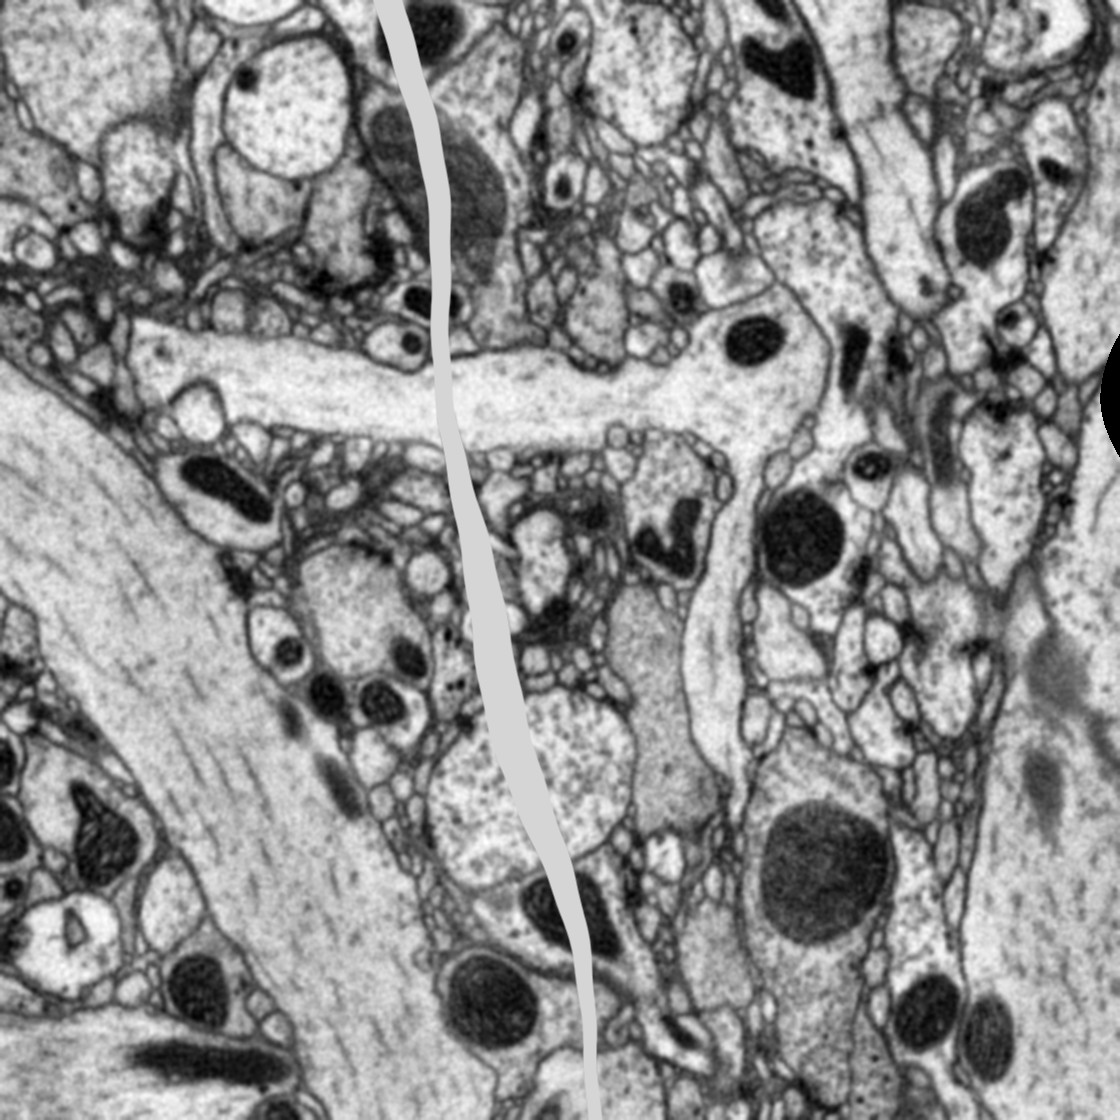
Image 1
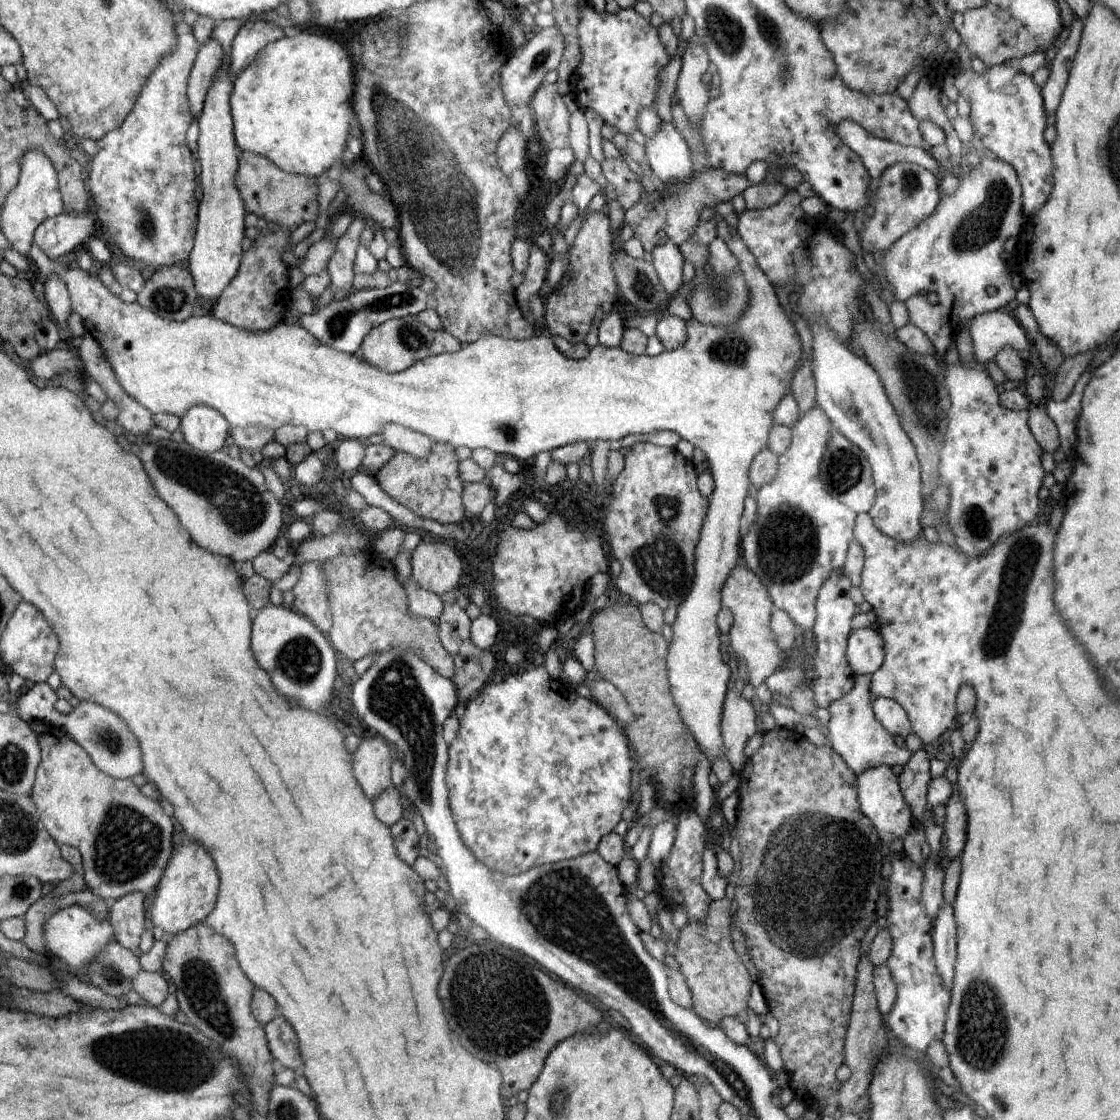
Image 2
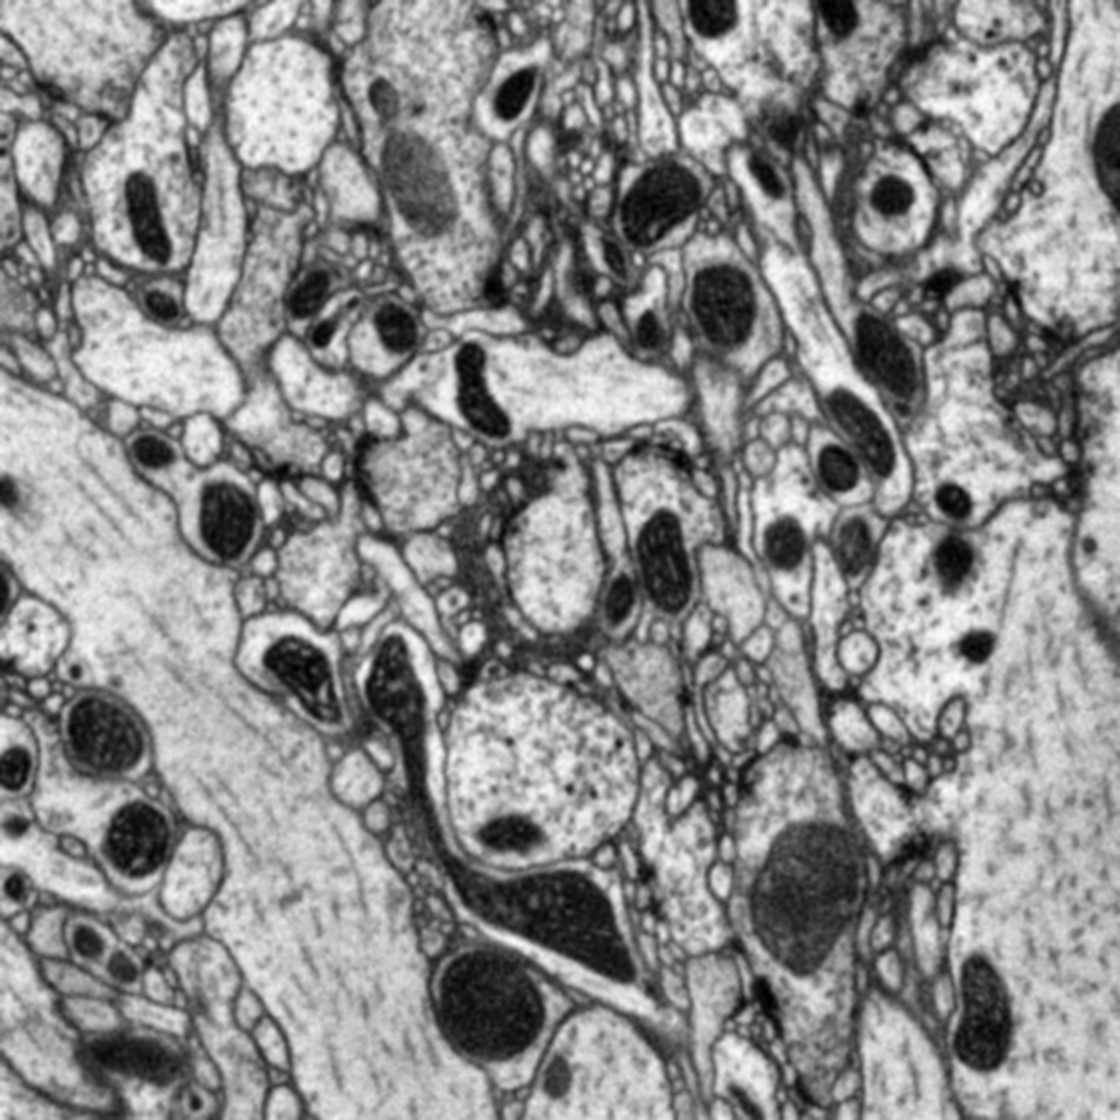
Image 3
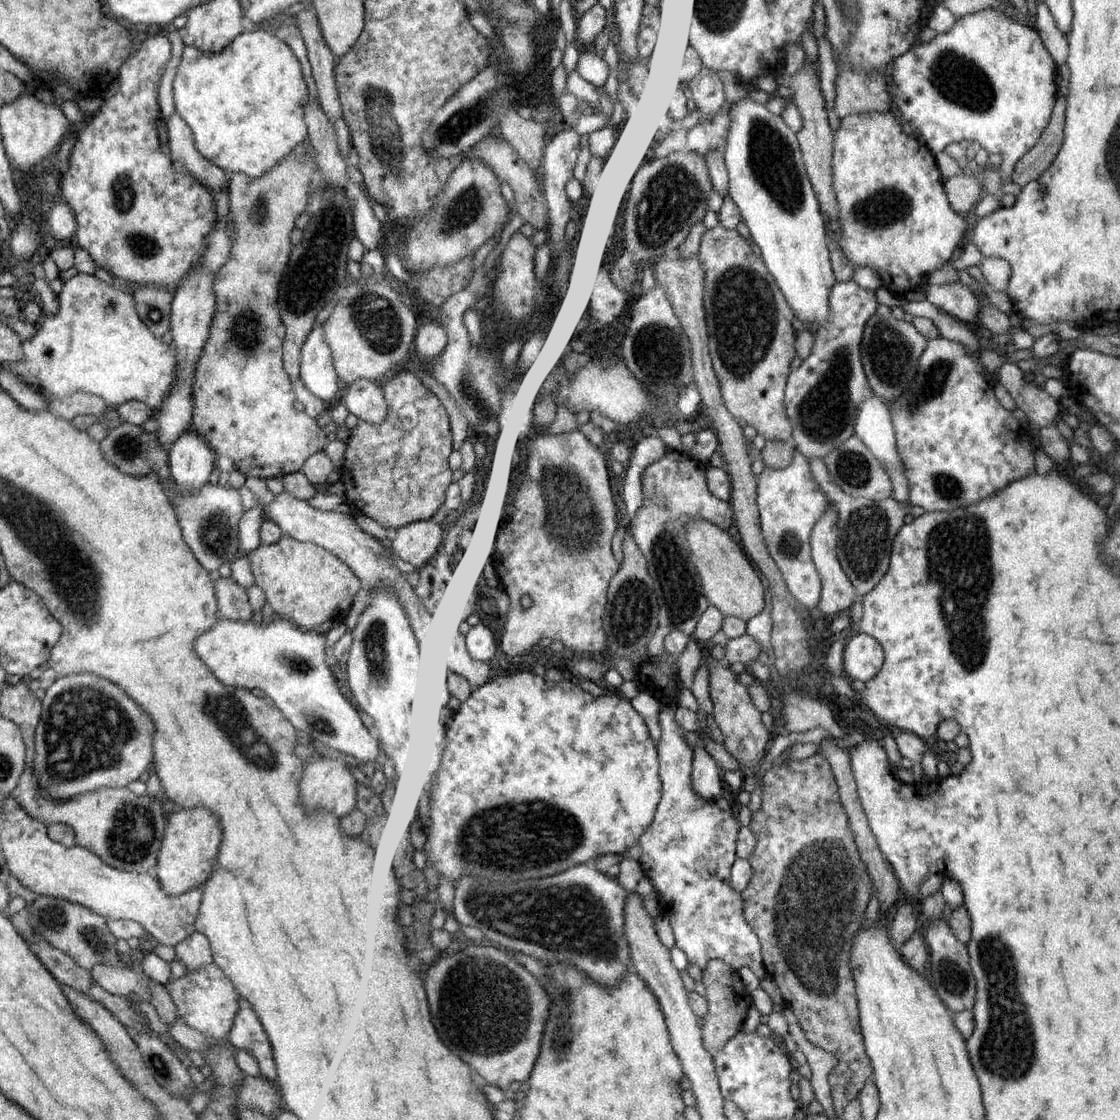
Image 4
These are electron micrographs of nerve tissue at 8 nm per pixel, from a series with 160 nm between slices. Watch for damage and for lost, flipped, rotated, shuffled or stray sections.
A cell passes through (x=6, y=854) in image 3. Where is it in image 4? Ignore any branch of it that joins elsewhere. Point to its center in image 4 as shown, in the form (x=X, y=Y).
(x=50, y=870)

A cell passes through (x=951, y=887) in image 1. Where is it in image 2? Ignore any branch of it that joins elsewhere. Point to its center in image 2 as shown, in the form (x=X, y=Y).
(x=944, y=925)

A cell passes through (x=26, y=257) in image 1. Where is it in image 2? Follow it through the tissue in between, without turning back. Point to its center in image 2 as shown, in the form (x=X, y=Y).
(x=59, y=235)

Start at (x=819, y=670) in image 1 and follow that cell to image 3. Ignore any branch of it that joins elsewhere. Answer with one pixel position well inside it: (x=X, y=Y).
(x=728, y=584)

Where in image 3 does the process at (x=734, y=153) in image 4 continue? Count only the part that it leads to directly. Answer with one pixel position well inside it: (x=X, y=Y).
(x=854, y=408)

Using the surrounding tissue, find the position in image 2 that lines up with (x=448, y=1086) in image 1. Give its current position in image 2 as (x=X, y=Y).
(x=459, y=1084)

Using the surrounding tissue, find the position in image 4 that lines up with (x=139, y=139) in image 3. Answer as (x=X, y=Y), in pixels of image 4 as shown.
(x=120, y=133)

